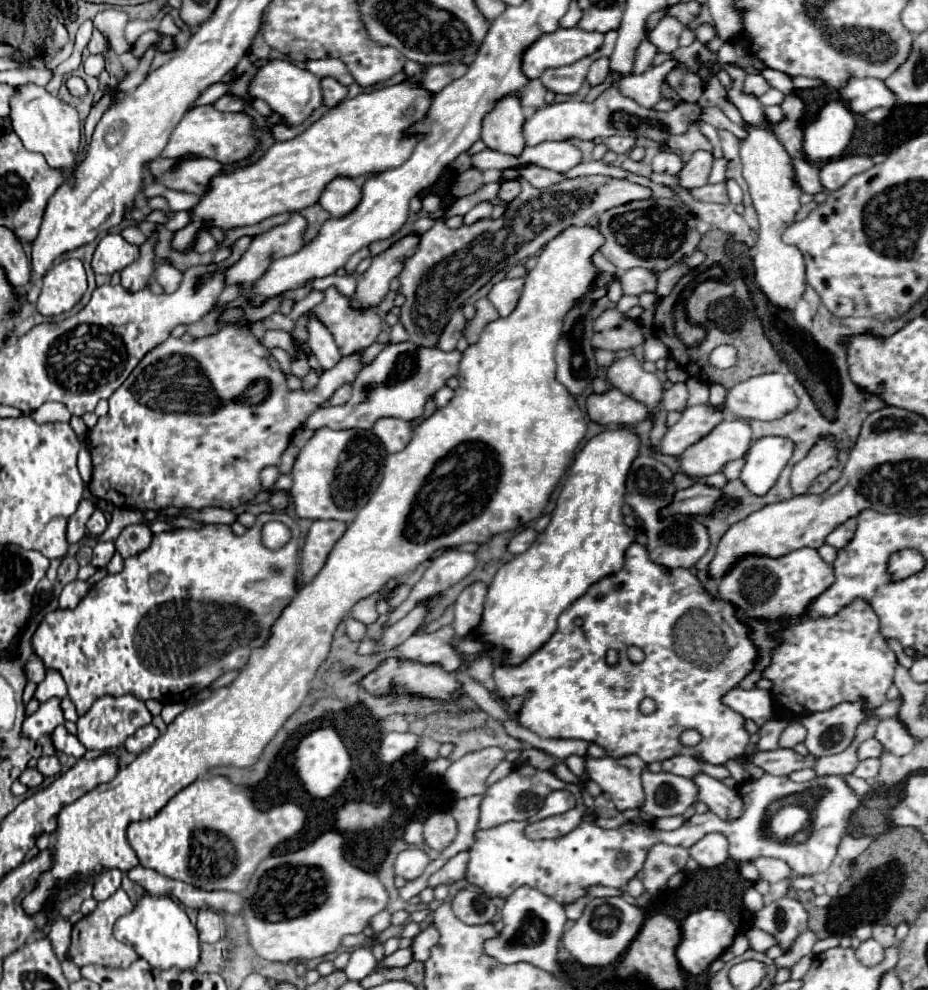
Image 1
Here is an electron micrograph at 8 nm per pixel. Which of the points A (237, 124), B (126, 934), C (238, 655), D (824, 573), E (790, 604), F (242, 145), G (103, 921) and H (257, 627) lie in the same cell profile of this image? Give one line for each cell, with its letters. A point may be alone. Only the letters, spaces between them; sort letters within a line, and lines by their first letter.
A F
B
C H
D E
G

